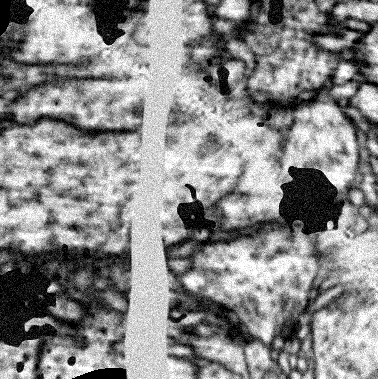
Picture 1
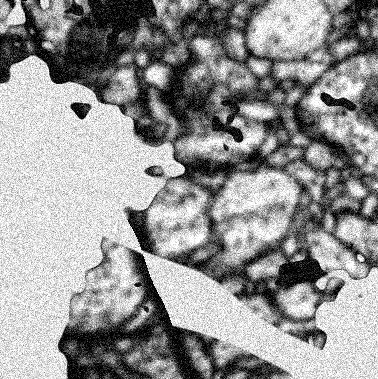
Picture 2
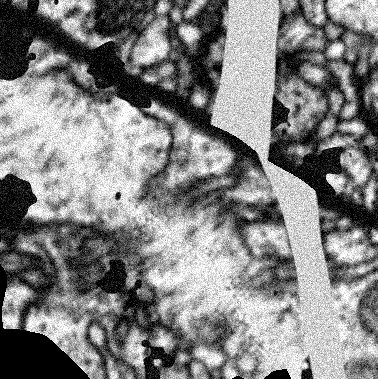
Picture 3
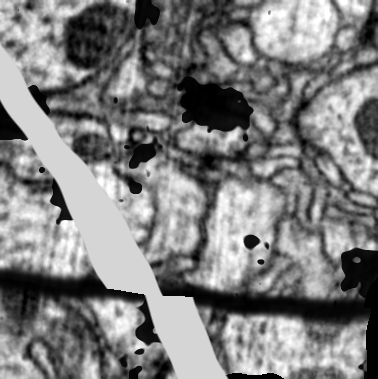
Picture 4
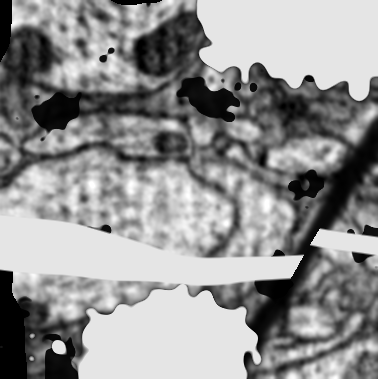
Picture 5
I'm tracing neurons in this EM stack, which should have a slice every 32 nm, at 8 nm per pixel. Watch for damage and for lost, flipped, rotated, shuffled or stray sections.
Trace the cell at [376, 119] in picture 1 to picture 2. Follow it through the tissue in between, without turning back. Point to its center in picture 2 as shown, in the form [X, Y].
[320, 156]

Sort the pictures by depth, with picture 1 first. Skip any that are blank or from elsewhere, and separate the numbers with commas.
1, 2, 3, 4, 5

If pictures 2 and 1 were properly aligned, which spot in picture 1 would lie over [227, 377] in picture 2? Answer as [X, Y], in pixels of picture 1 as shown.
[325, 290]

